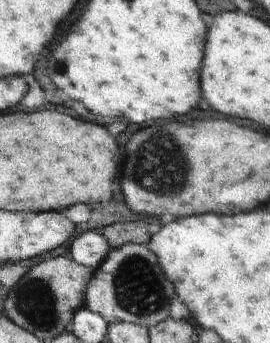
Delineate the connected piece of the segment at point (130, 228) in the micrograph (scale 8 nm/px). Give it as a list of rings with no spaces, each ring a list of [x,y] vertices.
[[[134,220],[126,223],[112,223],[99,231],[111,249],[120,248],[129,242],[148,246],[152,236],[148,226],[150,224],[144,220]]]

